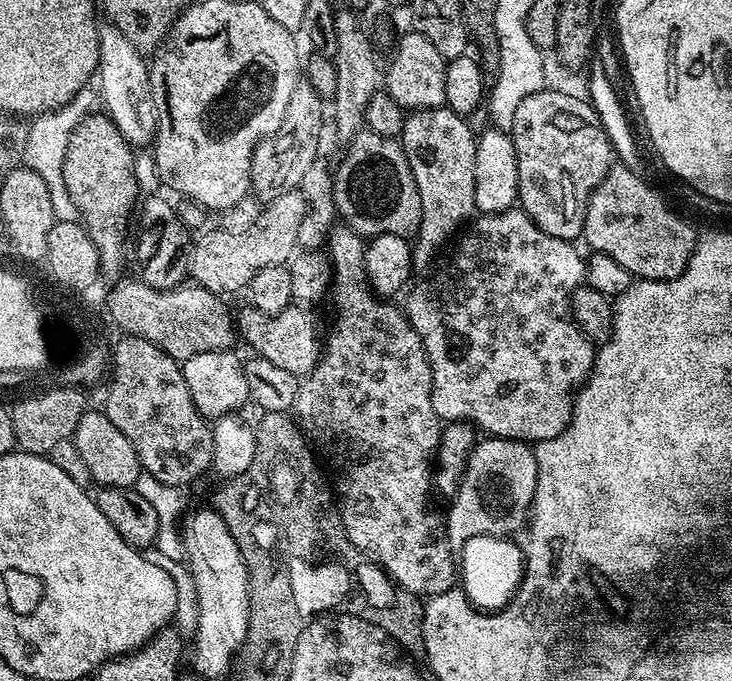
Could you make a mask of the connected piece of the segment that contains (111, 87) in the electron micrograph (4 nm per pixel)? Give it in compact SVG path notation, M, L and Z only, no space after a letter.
M104 22L98 29L100 31L98 81L100 80L100 92L104 95L103 111L108 119L114 122L114 126L129 146L151 145L156 135L158 115L156 116L156 104L152 101L153 77L150 75L149 65L148 68L144 65L145 57L134 46L130 46L130 42L126 42L126 36L115 24Z

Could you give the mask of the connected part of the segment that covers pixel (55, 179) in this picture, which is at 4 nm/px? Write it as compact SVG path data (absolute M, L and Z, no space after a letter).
M91 91L79 92L68 104L54 112L45 112L43 116L37 116L32 120L35 127L31 128L30 136L26 138L24 152L28 162L26 166L46 182L46 190L50 190L50 202L54 206L54 214L57 220L79 221L80 215L74 206L74 198L66 190L66 182L62 178L62 162L66 158L66 146L70 142L70 134L80 124L85 116L93 111Z

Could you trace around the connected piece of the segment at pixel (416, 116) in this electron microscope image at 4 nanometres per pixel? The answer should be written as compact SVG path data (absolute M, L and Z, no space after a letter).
M447 106L417 108L405 115L404 129L398 139L410 162L410 170L418 186L418 198L422 198L422 222L412 249L413 269L426 267L435 258L436 251L447 242L448 236L455 237L476 212L474 158L478 136L475 131L472 133L468 123L465 117L451 112Z

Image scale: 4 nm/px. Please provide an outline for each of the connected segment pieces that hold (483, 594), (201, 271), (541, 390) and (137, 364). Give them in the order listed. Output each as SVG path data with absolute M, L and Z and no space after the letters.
M475 535L460 546L458 574L460 586L473 607L483 612L499 611L515 595L523 580L523 549L507 537Z
M300 190L278 194L261 207L258 219L248 229L232 233L219 226L213 232L195 237L192 255L188 258L191 279L197 285L217 294L247 289L248 284L265 266L287 264L299 245L299 231L310 213L306 197Z
M516 206L509 208L507 212L477 215L471 221L467 231L456 242L456 249L452 252L452 261L445 268L438 269L433 276L426 277L421 284L414 285L415 283L413 283L411 285L412 293L408 296L408 308L406 307L408 321L420 335L420 340L424 344L424 353L428 355L428 361L432 367L434 410L440 415L441 421L471 422L477 429L485 428L488 431L485 433L496 438L539 442L562 434L562 430L566 430L566 426L572 420L574 393L587 380L596 361L596 348L588 339L588 335L575 324L571 317L572 291L581 287L586 280L585 257L583 255L580 257L575 243L546 234L524 211Z
M127 334L121 335L110 356L112 380L106 392L103 411L118 430L125 434L138 454L141 469L163 484L187 487L205 469L211 467L213 436L211 427L194 406L186 385L183 367L179 361L165 354L148 339Z

